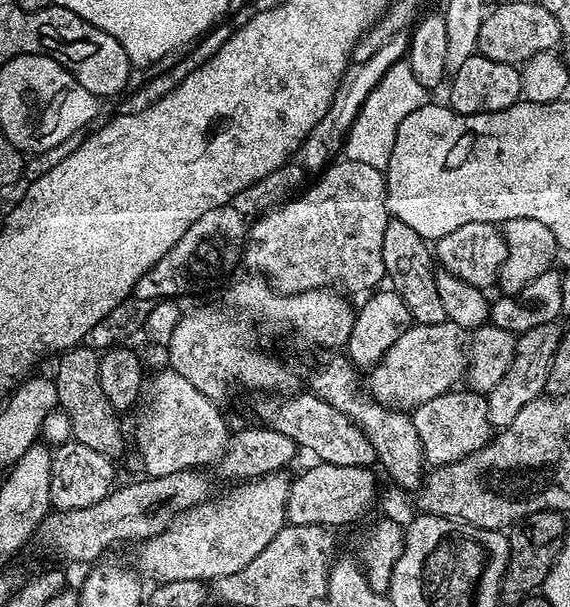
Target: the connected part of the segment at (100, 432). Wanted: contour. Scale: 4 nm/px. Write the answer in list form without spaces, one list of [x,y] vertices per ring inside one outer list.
[[[85,344],[73,346],[57,359],[58,375],[53,375],[58,393],[58,406],[65,411],[72,424],[73,441],[85,444],[110,459],[117,459],[122,450],[122,422],[119,411],[108,404],[108,396],[104,396],[100,388],[100,357],[97,349]]]

